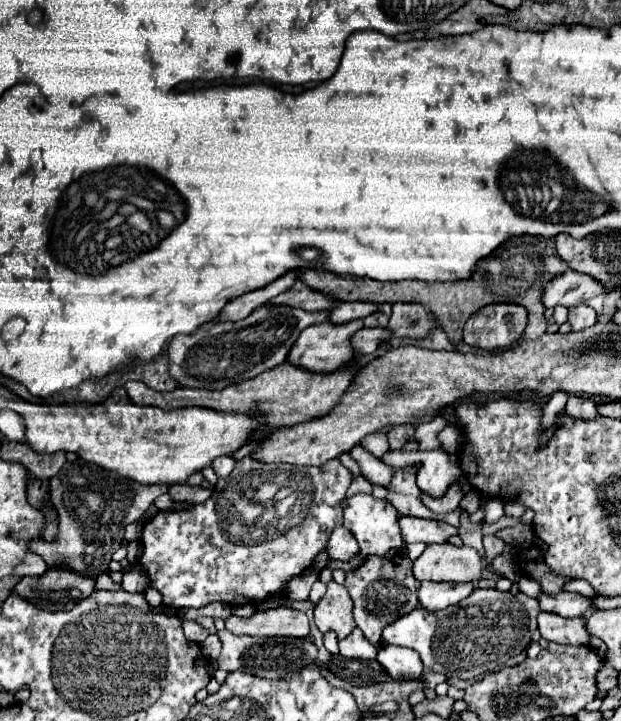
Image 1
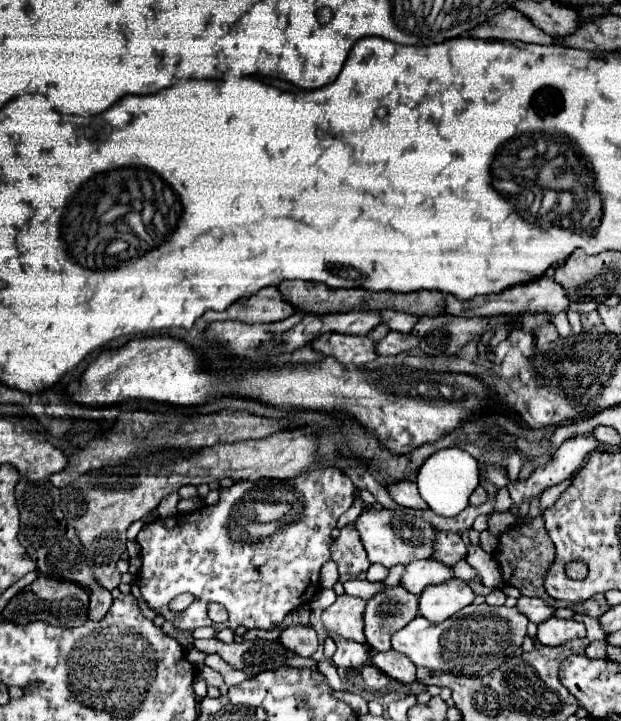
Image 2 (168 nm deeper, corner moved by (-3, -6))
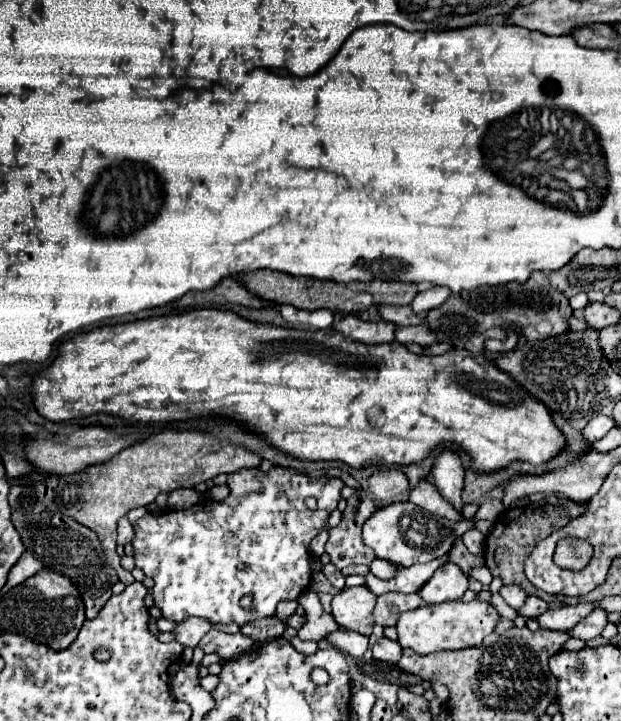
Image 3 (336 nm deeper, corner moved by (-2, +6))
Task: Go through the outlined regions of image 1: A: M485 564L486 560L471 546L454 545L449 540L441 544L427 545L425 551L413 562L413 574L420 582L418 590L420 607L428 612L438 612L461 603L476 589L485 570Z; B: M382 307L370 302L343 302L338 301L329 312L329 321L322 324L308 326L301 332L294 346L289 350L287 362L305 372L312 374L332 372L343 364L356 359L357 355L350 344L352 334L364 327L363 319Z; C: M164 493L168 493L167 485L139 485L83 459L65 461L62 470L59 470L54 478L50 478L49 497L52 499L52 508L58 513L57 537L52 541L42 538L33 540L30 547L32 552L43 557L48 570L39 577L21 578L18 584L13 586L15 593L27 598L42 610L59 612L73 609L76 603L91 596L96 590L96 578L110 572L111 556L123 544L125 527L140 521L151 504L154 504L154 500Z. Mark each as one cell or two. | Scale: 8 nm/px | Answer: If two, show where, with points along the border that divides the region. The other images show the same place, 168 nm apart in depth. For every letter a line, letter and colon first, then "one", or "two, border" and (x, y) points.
A: two, border (420, 583), (424, 580), (470, 581), (475, 585)
B: two, border (362, 319), (352, 319), (345, 323), (332, 323), (328, 321)
C: two, border (48, 567), (65, 566), (79, 574), (95, 579)

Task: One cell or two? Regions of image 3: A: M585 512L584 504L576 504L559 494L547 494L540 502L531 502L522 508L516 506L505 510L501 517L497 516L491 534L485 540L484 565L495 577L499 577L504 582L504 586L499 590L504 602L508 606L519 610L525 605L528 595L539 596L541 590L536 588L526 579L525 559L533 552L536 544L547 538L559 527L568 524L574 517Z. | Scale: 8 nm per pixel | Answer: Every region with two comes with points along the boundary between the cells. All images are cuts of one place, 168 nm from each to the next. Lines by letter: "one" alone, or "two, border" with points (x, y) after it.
A: two, border (504, 585), (516, 584), (528, 594)

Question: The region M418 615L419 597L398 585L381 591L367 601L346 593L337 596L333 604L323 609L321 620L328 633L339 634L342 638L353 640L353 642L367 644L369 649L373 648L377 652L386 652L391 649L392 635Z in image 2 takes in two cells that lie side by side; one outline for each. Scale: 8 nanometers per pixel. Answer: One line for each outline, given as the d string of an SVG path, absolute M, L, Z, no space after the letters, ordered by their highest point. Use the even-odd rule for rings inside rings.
M403 586L385 589L367 600L363 615L369 649L386 652L391 649L392 635L419 615L419 597Z
M344 594L337 596L336 601L323 609L322 623L328 633L339 634L342 638L367 644L363 615L366 600L357 596Z

